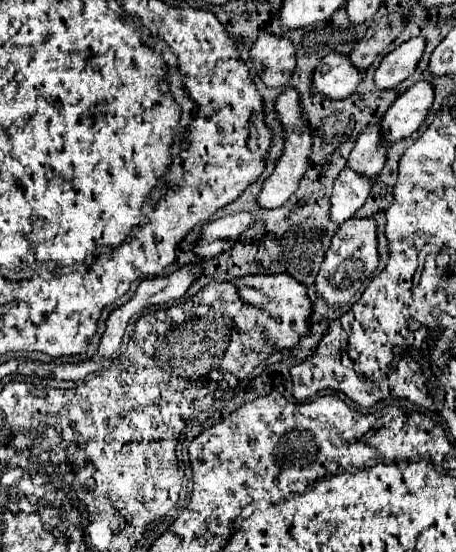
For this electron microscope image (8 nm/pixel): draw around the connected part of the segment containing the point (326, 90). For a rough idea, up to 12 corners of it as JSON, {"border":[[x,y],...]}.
{"border":[[329,53],[313,73],[313,91],[349,97],[363,81],[345,53]]}

